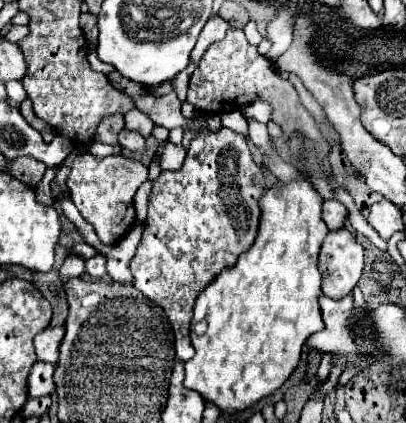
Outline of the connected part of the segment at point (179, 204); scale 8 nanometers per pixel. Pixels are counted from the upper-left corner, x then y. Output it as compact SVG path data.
M224 127L218 133L198 133L198 137L190 143L184 165L178 171L162 171L154 181L154 189L148 199L146 227L136 255L130 259L130 271L134 275L134 287L160 305L170 319L176 337L176 355L182 361L194 357L194 347L190 345L194 299L204 285L208 285L224 267L234 265L238 255L254 243L260 219L258 199L262 197L264 189L266 181L262 169L254 163L246 137Z

